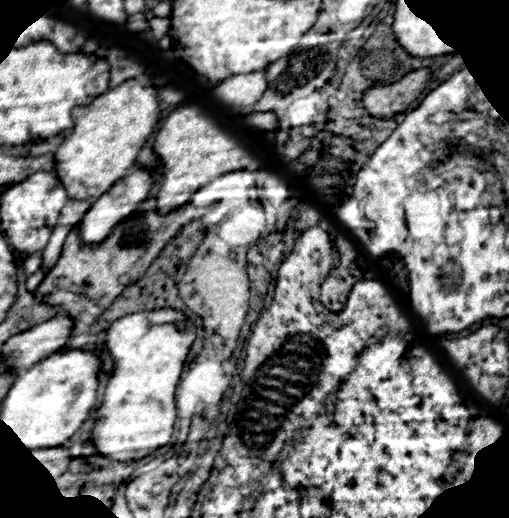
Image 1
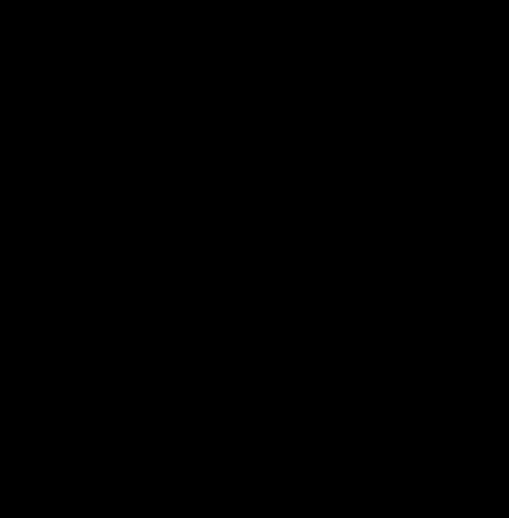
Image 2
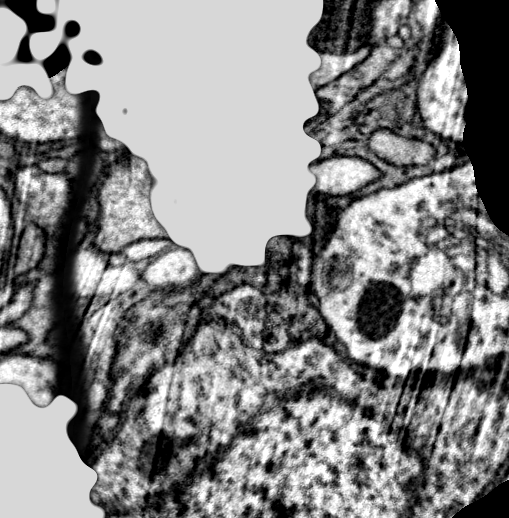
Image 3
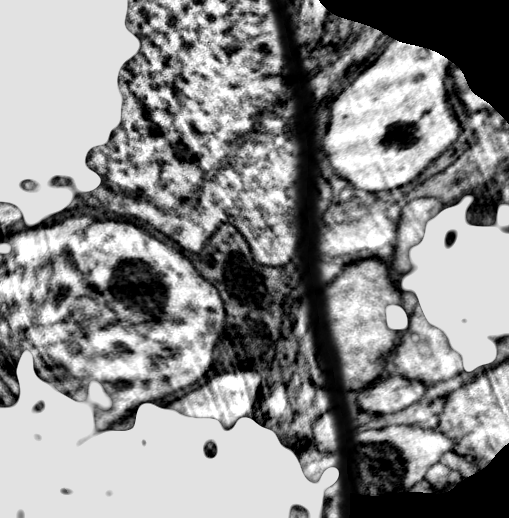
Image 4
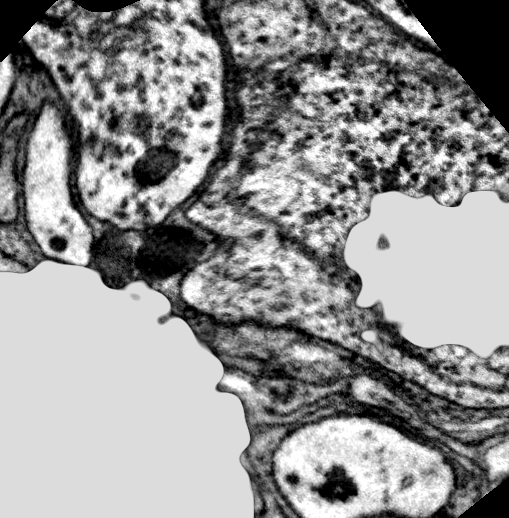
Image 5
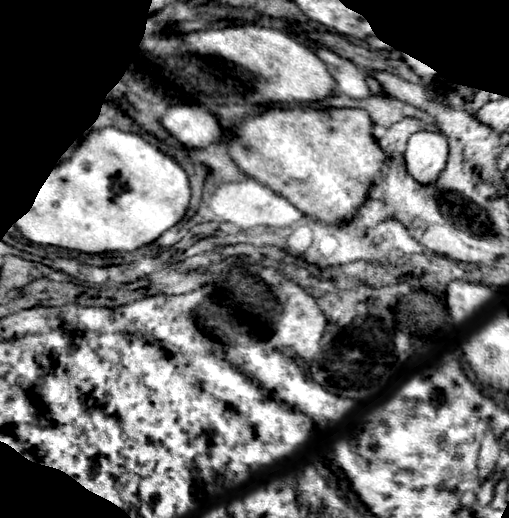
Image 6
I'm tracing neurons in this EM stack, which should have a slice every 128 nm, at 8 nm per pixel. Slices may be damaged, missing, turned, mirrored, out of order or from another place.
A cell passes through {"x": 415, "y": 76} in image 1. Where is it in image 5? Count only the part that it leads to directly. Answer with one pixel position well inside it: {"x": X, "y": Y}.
{"x": 3, "y": 193}

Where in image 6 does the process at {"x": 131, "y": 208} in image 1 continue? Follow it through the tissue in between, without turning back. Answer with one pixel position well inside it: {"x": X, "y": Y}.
{"x": 193, "y": 128}

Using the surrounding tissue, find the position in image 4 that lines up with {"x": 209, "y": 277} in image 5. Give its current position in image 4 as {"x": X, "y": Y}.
{"x": 271, "y": 236}

